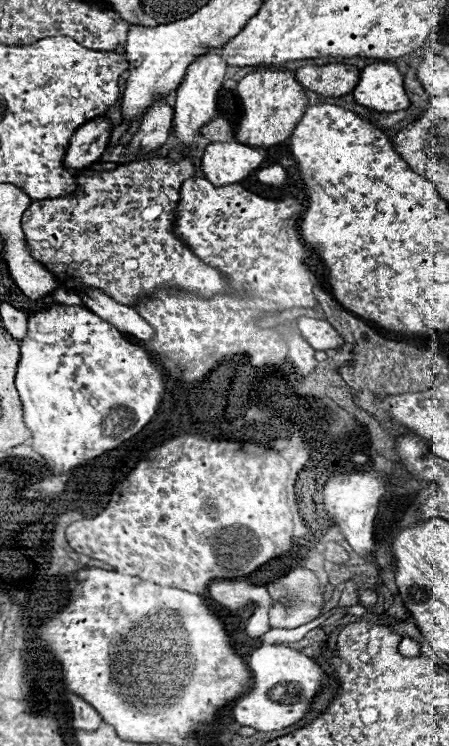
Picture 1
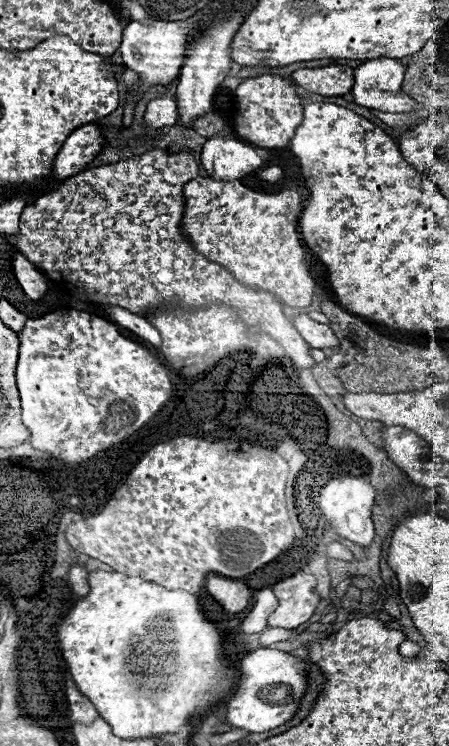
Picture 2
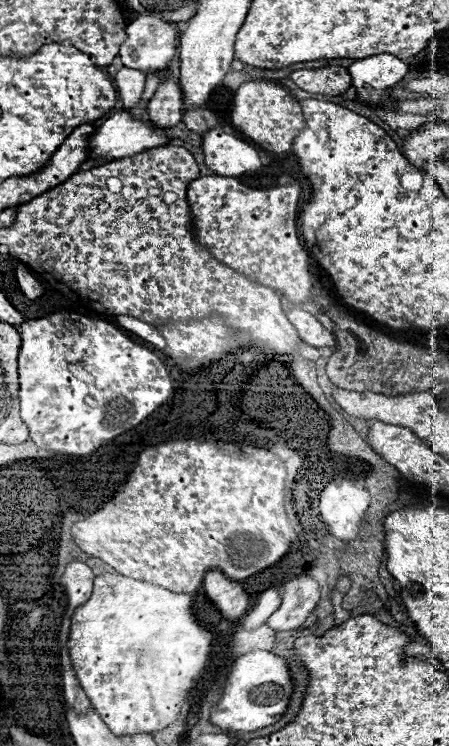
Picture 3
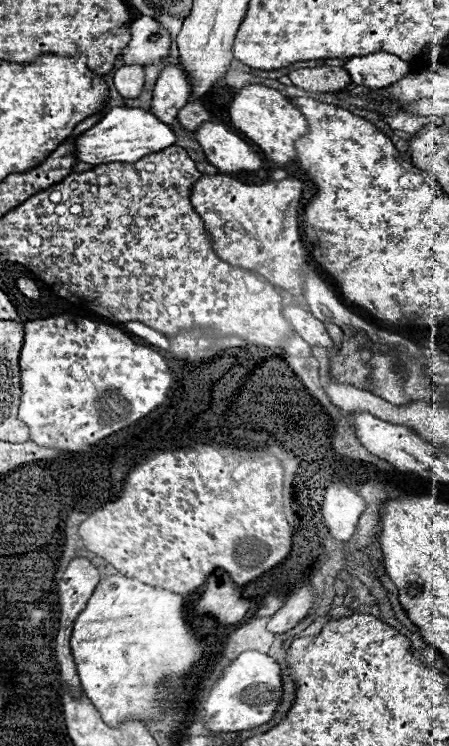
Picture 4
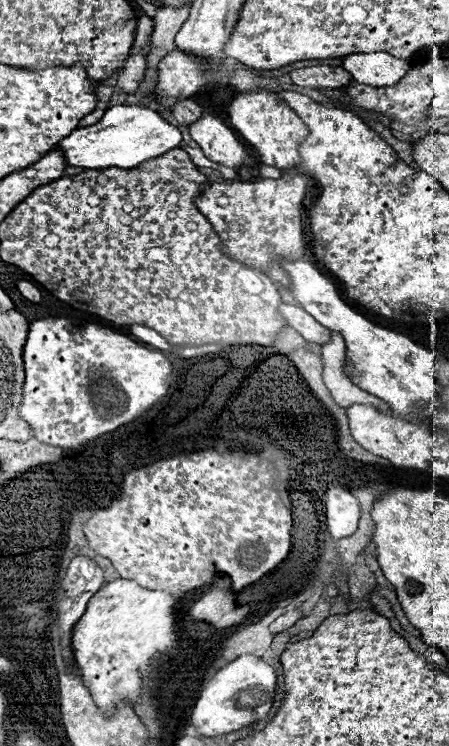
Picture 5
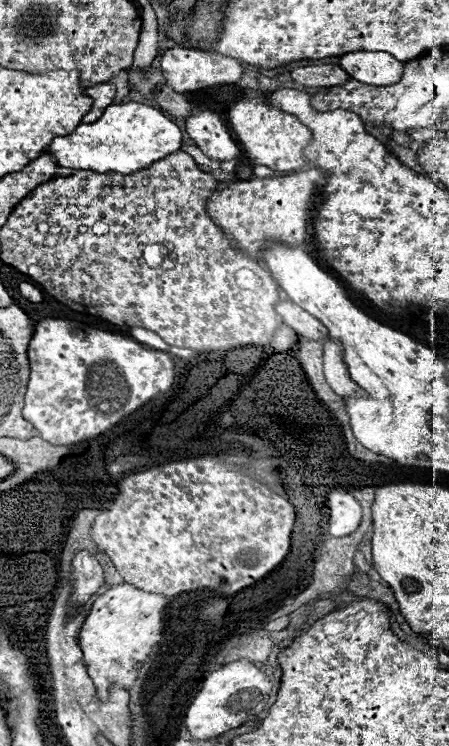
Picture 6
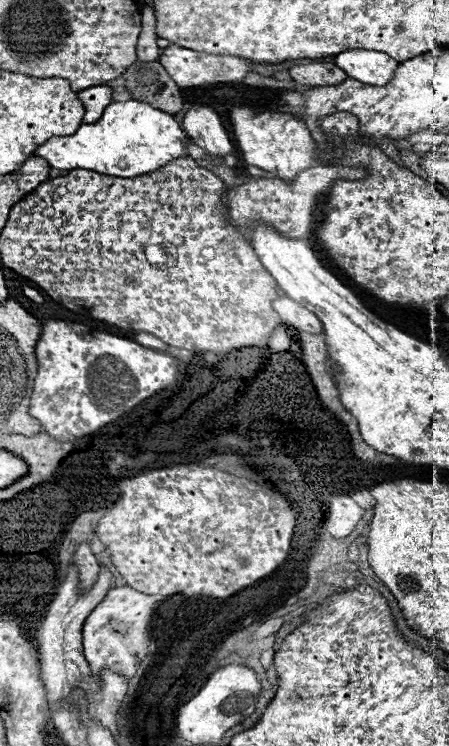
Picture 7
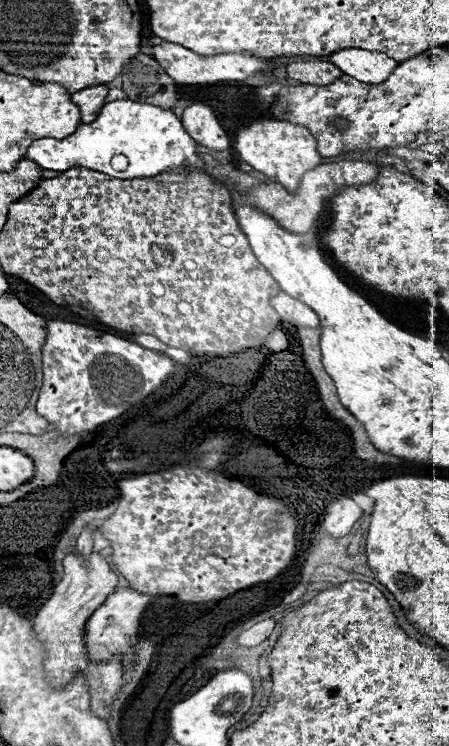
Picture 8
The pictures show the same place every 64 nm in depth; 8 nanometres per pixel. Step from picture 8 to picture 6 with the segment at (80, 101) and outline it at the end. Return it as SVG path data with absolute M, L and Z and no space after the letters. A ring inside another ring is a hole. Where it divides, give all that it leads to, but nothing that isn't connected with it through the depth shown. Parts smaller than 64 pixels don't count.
M98 84L88 88L84 94L92 98L92 110L82 118L82 122L96 122L96 118L100 118L100 114L104 112L104 106L112 104L116 90L112 84Z

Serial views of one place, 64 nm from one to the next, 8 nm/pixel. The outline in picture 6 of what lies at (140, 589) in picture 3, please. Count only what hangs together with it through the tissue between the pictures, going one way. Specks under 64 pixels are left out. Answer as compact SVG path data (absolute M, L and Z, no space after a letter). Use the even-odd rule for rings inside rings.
M122 582L118 586L108 588L94 600L96 602L90 604L88 616L80 630L80 648L84 652L88 674L96 686L96 694L100 700L106 700L110 684L118 684L128 690L132 688L138 674L138 666L148 658L152 646L164 640L162 614L170 598L162 594L150 594Z

